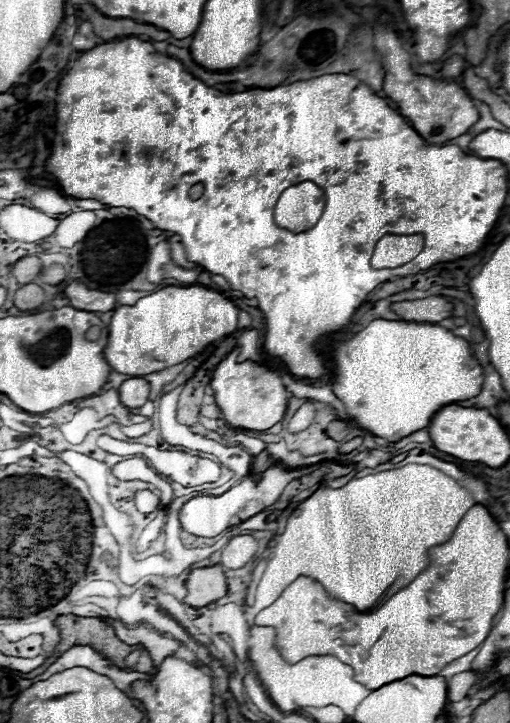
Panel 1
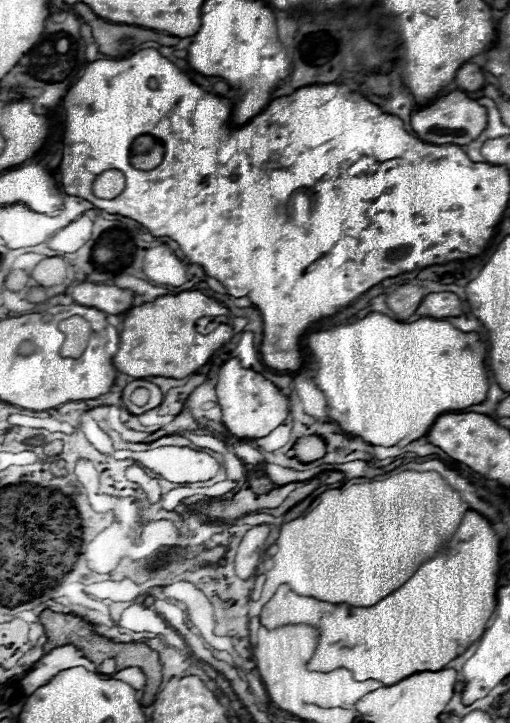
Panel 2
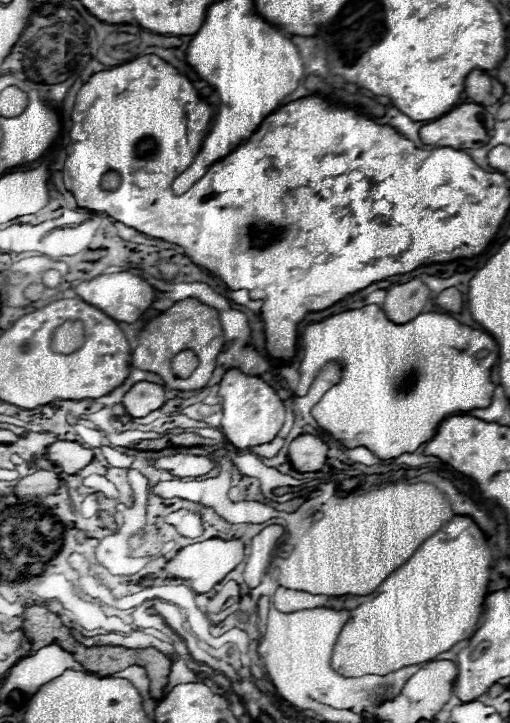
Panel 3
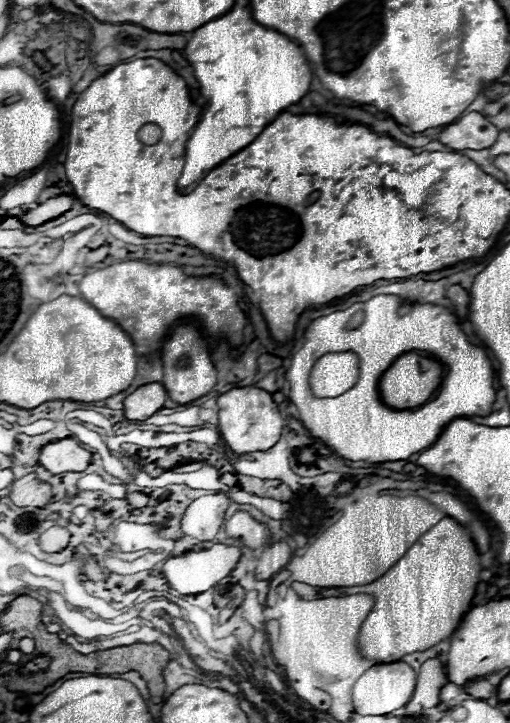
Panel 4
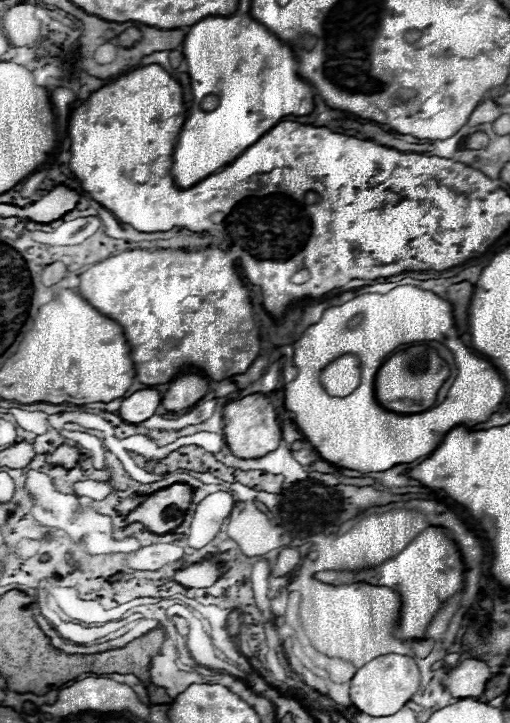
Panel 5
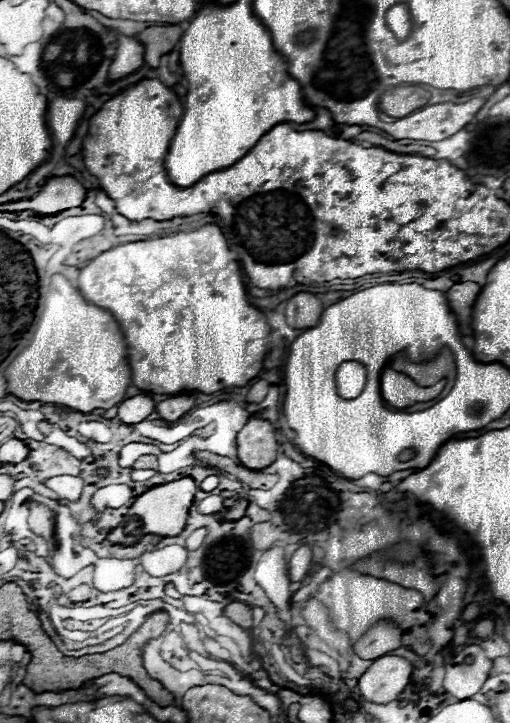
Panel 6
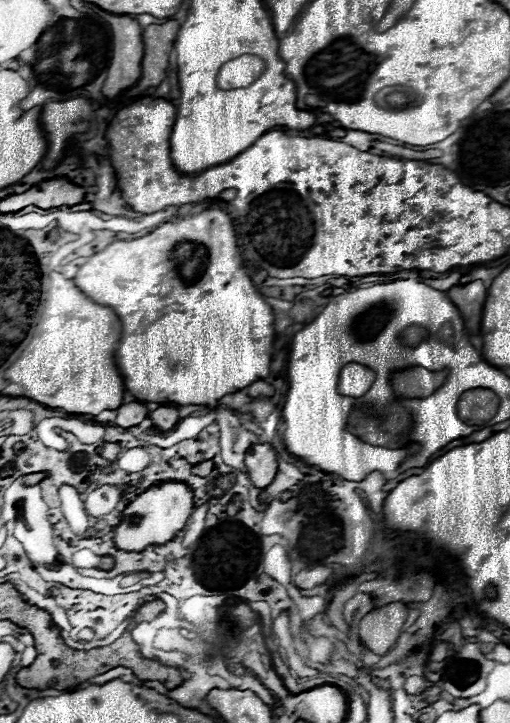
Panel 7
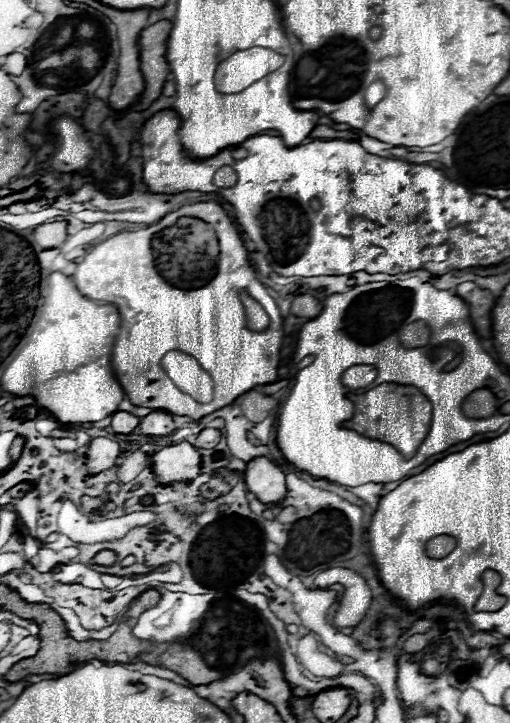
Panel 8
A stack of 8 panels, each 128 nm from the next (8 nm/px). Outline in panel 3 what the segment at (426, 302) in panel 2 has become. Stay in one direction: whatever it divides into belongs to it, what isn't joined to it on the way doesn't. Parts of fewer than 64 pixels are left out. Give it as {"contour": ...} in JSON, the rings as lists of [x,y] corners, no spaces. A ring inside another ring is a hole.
{"contour":[[[446,288],[438,294],[436,304],[446,312],[456,312],[458,314],[464,308],[464,298],[462,298],[462,292],[458,288]]]}

